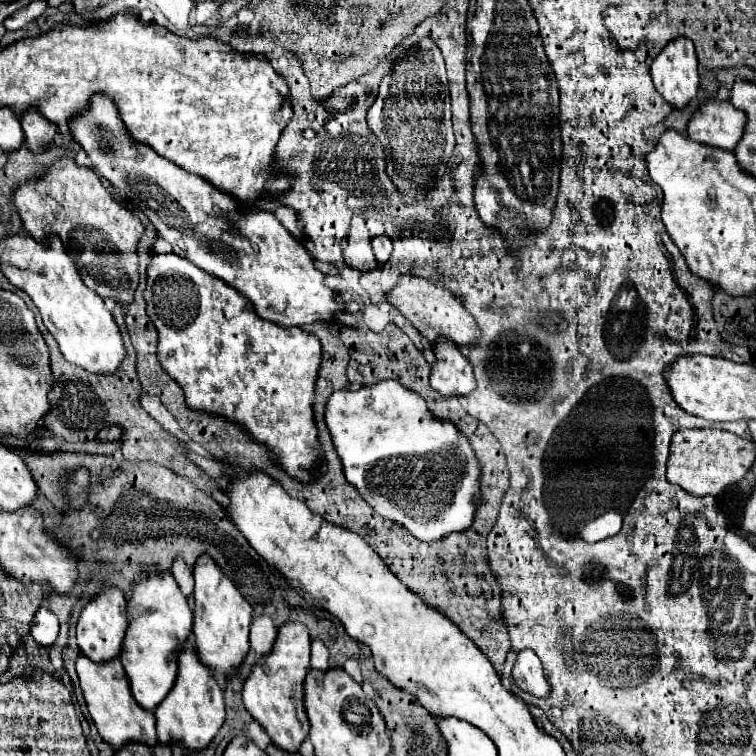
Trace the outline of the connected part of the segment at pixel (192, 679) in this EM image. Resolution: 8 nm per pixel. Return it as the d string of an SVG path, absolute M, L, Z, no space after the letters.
M185 641L185 649L181 649L177 667L177 681L169 691L169 697L165 697L165 701L161 701L161 705L155 709L157 739L159 743L181 741L187 749L203 749L217 735L225 721L223 689L215 681L213 671L201 663L191 641Z

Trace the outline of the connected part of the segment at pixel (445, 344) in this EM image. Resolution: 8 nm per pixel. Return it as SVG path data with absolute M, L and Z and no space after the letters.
M439 339L435 345L435 365L431 367L431 387L441 393L441 397L467 397L469 393L473 393L473 389L477 387L475 377L473 377L473 369L469 359L457 349L457 345L453 345L451 341Z

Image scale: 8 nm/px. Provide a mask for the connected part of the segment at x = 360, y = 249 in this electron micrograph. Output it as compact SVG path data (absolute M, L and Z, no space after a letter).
M355 215L351 219L351 233L347 237L345 261L355 269L369 269L371 261L375 261L373 249L371 249L371 235L361 215Z

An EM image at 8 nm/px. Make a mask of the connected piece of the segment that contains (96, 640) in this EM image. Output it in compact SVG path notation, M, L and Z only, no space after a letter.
M115 585L103 587L89 603L85 603L79 621L77 621L77 643L79 649L93 661L109 661L119 655L121 641L127 629L127 609L125 609L125 595Z

